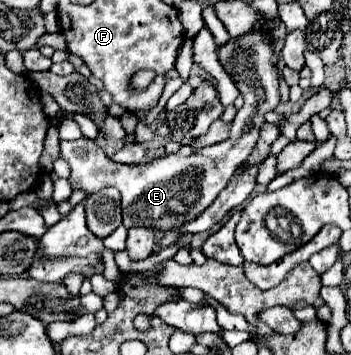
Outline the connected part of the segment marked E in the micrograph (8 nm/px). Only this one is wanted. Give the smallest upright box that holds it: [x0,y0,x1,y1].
[61,35,279,231]

